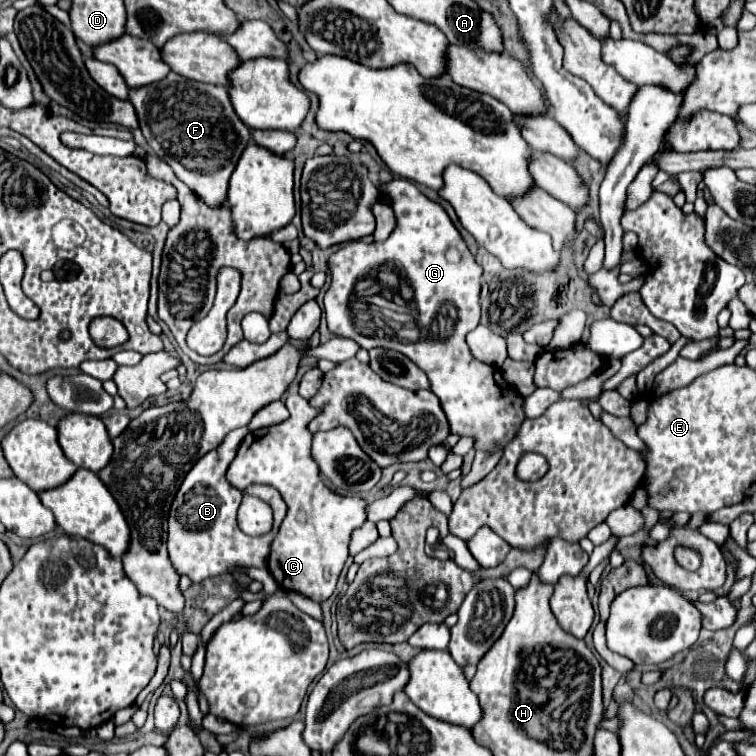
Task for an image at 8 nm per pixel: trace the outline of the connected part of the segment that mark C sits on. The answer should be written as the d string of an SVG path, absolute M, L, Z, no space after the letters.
M299 394L289 396L285 402L291 416L277 426L249 432L227 470L227 480L237 488L267 484L281 494L289 510L271 544L269 572L279 586L323 602L335 590L339 572L349 556L347 544L351 532L365 522L367 502L361 498L343 498L321 482L317 466L311 462L311 432L307 430L307 422L317 416L315 408Z

